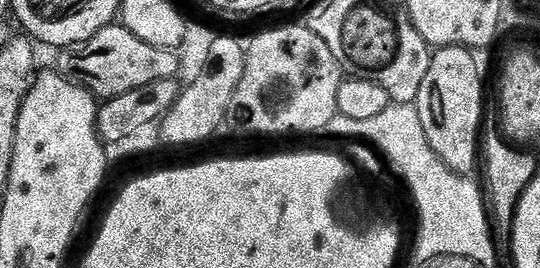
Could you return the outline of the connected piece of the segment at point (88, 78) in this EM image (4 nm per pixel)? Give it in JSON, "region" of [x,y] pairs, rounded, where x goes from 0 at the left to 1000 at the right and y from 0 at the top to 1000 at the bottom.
{"region":[[[202,97],[181,112],[181,127],[174,127],[174,142],[159,157],[109,183],[107,254],[128,299],[146,313],[150,328],[163,332],[172,358],[206,366],[233,351],[233,336],[248,336],[254,321],[293,306],[300,291],[331,287],[333,224],[326,205],[320,183],[278,172],[278,157],[248,142],[248,127],[241,127],[241,112],[228,97]]]}

